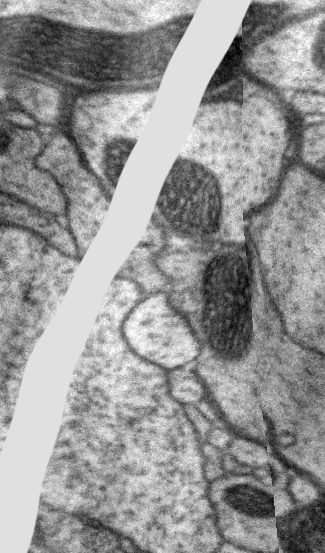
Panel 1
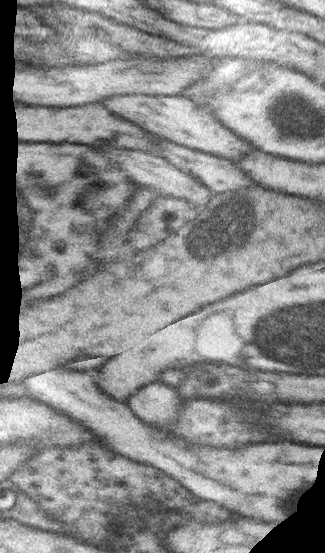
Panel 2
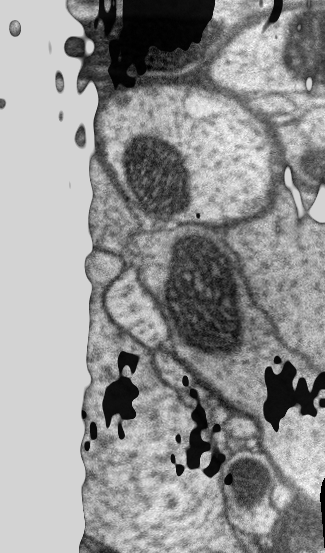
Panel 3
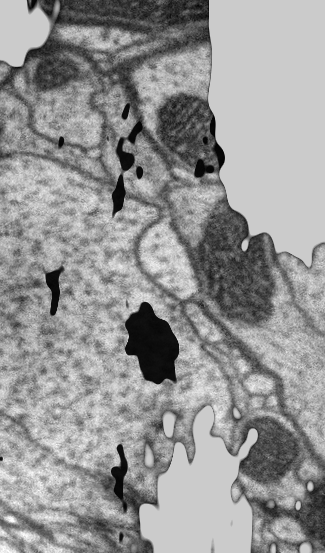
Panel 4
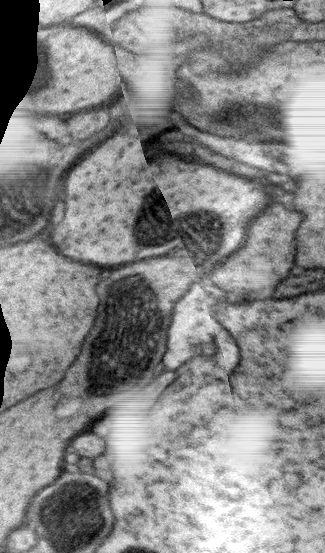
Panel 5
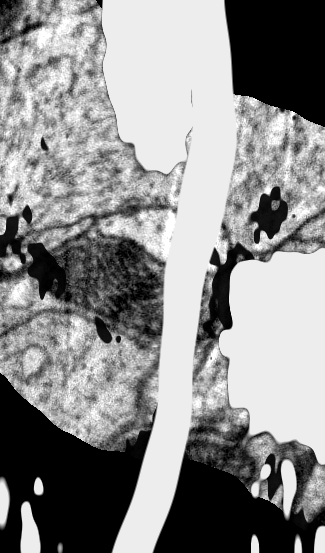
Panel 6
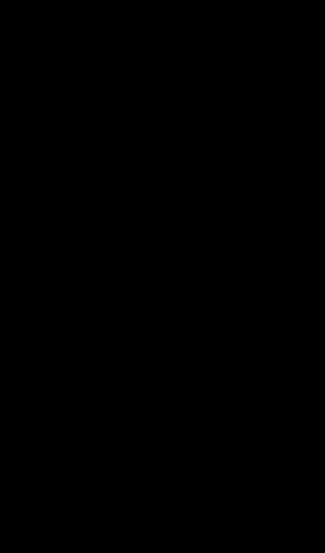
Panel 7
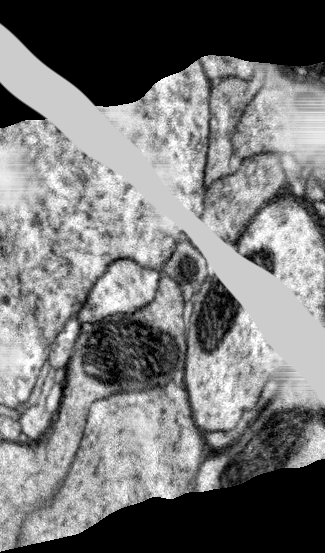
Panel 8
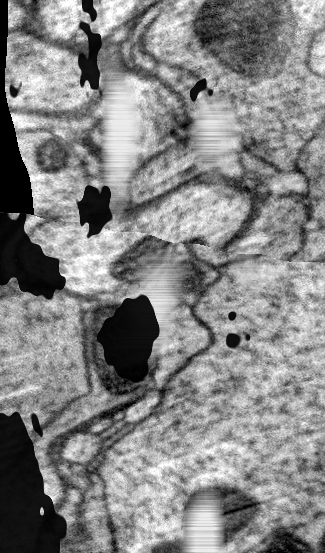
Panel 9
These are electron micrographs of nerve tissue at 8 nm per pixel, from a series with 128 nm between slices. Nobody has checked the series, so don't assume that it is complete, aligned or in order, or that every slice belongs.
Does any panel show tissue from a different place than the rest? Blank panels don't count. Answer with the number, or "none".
2

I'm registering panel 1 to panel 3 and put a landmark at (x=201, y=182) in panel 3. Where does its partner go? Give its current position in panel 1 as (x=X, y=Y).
(x=236, y=206)

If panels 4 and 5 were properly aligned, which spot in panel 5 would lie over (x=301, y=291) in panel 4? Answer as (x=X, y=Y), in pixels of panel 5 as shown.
(x=62, y=350)

